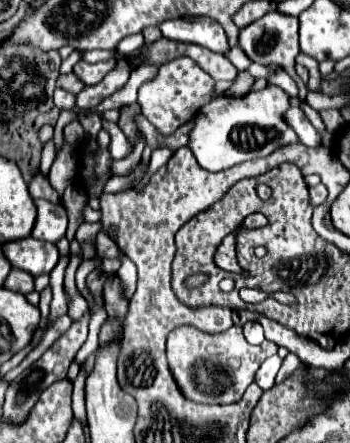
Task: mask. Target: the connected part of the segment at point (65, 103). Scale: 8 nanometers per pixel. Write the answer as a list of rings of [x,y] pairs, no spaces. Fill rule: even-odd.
[[[57,87],[55,89],[55,105],[59,109],[73,109],[75,107],[75,95],[65,91],[65,89],[61,89],[61,87]]]

